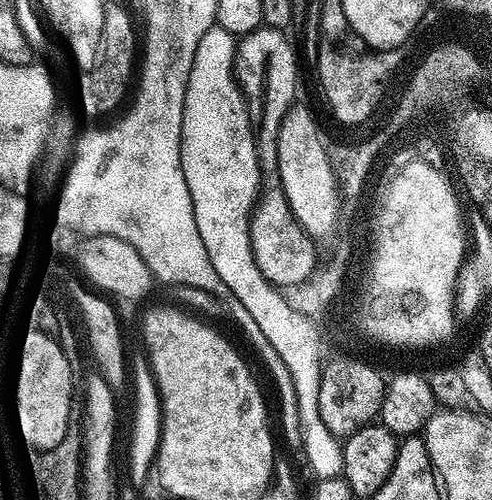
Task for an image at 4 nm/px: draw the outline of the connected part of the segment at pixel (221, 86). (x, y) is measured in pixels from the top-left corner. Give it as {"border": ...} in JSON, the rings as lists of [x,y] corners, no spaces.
{"border":[[[215,23],[207,35],[199,39],[199,47],[195,47],[195,63],[187,79],[181,127],[183,179],[187,179],[187,191],[191,195],[195,227],[199,227],[199,239],[203,239],[203,247],[207,247],[215,275],[227,283],[227,291],[247,307],[247,312],[253,313],[251,319],[259,323],[259,331],[267,335],[267,343],[281,349],[279,355],[293,380],[297,417],[301,420],[301,441],[305,444],[305,457],[313,468],[314,478],[331,477],[344,470],[345,450],[339,438],[327,431],[323,415],[319,415],[321,372],[317,370],[316,359],[323,354],[323,349],[317,345],[317,337],[309,324],[293,317],[287,297],[281,294],[284,292],[261,274],[249,238],[249,218],[263,185],[263,174],[257,162],[257,139],[249,106],[233,76],[237,42],[238,38]]]}

